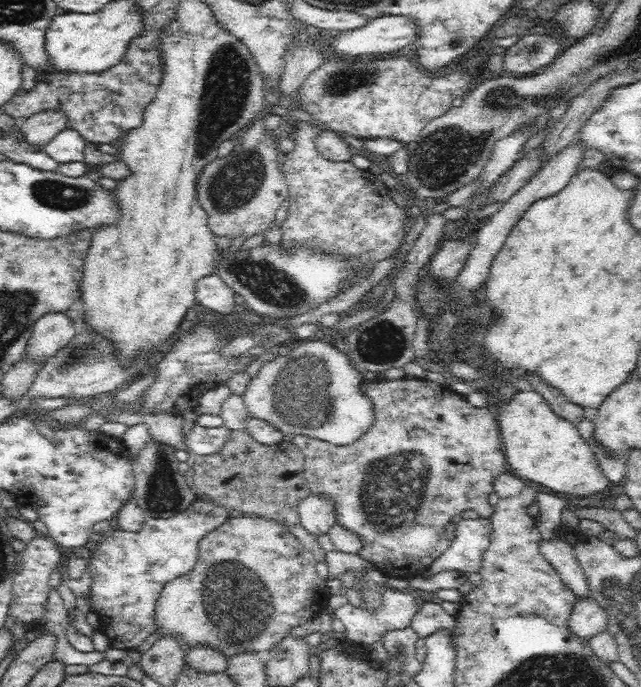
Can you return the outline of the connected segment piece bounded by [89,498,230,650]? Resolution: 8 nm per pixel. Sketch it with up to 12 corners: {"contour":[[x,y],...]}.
{"contour":[[198,498],[93,547],[91,609],[110,647],[156,632],[165,584],[229,510]]}

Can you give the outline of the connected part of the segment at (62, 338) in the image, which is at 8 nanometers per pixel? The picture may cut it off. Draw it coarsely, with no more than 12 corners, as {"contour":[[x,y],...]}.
{"contour":[[64,311],[41,316],[25,356],[44,364],[75,337]]}

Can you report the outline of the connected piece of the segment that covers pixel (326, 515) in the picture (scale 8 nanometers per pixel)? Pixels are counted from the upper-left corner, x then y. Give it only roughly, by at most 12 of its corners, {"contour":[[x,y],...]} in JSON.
{"contour":[[311,493],[297,512],[302,527],[327,534],[337,523],[335,504]]}

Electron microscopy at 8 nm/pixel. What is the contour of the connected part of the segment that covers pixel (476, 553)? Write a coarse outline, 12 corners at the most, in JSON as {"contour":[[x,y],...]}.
{"contour":[[489,518],[461,519],[450,548],[422,574],[480,572]]}

